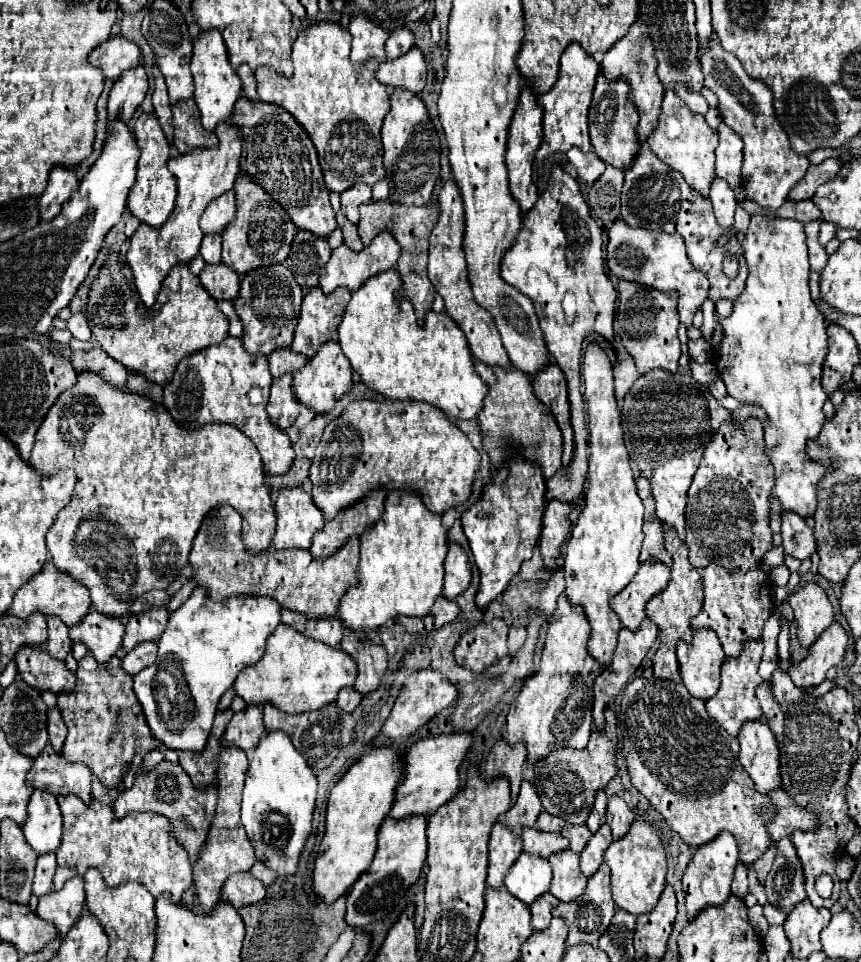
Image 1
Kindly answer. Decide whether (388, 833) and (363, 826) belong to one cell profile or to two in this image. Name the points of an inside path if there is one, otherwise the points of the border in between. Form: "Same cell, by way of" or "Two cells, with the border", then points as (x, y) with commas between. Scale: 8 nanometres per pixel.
Two cells, with the border (346, 895), (356, 882), (356, 879), (372, 863), (377, 849), (377, 832), (382, 821), (387, 817)

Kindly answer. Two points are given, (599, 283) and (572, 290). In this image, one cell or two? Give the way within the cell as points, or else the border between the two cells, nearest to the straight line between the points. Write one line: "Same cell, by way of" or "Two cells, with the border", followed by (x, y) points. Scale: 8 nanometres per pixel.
Same cell, by way of (598, 277)

